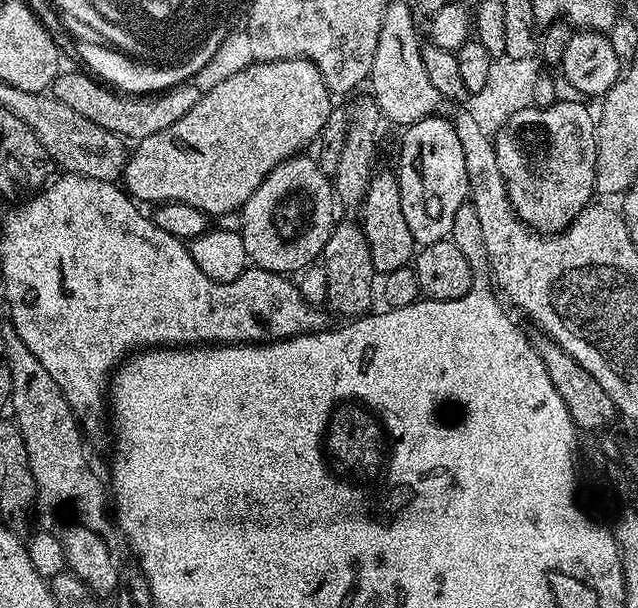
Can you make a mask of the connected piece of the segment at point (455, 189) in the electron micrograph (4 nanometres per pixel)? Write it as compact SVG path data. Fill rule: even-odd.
M438 115L426 117L406 126L402 133L403 142L399 145L399 169L397 168L401 191L401 212L405 214L405 223L409 223L409 231L413 231L416 246L422 247L450 238L459 212L462 211L463 205L465 209L468 204L471 188L465 167L465 150L461 148L461 139L457 139L457 131L453 123L446 117Z

